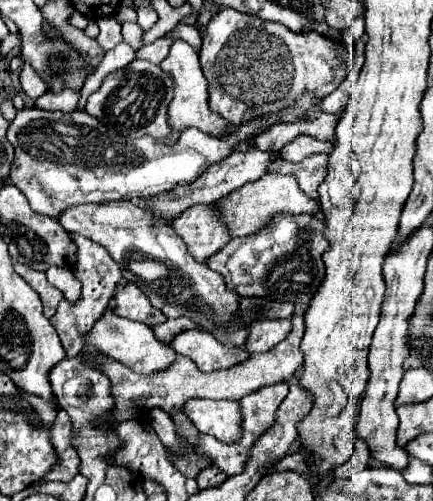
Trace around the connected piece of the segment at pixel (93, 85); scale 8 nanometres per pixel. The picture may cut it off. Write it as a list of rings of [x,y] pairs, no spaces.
[[[125,40],[119,42],[115,48],[111,48],[109,52],[105,52],[103,62],[99,62],[99,66],[89,74],[89,78],[85,80],[85,86],[81,88],[81,102],[77,104],[79,110],[85,110],[85,102],[89,98],[91,92],[95,92],[99,88],[99,84],[103,82],[103,78],[115,70],[125,68],[127,64],[131,64],[135,60],[137,48],[133,48],[131,44],[127,44]]]

